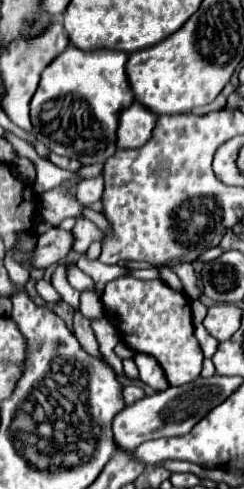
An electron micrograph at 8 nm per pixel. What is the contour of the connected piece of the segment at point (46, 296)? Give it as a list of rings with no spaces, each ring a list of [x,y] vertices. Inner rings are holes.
[[[44,279],[39,280],[37,284],[35,284],[35,288],[37,288],[37,292],[41,294],[41,298],[45,300],[45,302],[51,302],[51,304],[59,304],[61,302],[61,296],[55,292],[55,288],[49,284],[49,282],[45,282]]]

